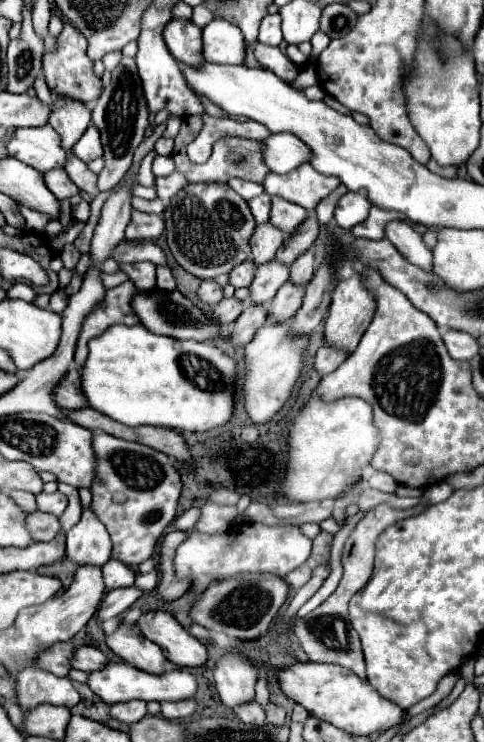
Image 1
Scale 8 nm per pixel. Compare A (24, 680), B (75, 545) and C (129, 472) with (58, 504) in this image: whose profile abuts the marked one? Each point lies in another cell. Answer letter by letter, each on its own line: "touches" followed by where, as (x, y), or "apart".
A: apart
B: apart
C: apart

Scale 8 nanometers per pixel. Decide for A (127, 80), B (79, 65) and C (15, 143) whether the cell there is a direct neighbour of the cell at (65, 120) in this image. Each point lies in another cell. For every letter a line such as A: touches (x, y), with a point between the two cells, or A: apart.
A: touches (90, 115)
B: touches (73, 98)
C: touches (59, 137)

